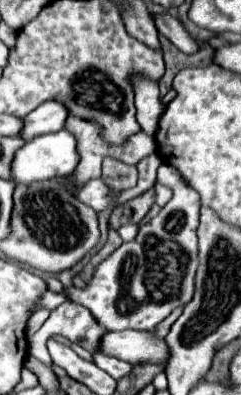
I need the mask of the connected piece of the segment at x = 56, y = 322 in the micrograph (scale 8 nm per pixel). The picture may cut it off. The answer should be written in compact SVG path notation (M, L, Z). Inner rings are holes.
M65 302L51 312L47 322L33 336L29 336L27 340L29 354L45 364L51 364L52 360L46 343L53 334L61 334L67 340L95 354L101 332L105 332L103 326L99 326L99 322L93 318L93 314L85 306L75 302Z

